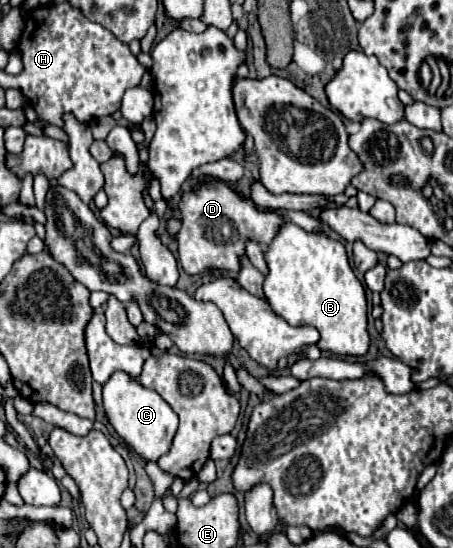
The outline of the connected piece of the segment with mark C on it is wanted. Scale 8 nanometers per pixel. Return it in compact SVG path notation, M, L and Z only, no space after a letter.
M115 371L103 385L103 409L117 435L145 461L157 461L169 451L179 419L157 391L141 387L141 383L137 379L129 379L125 371Z

